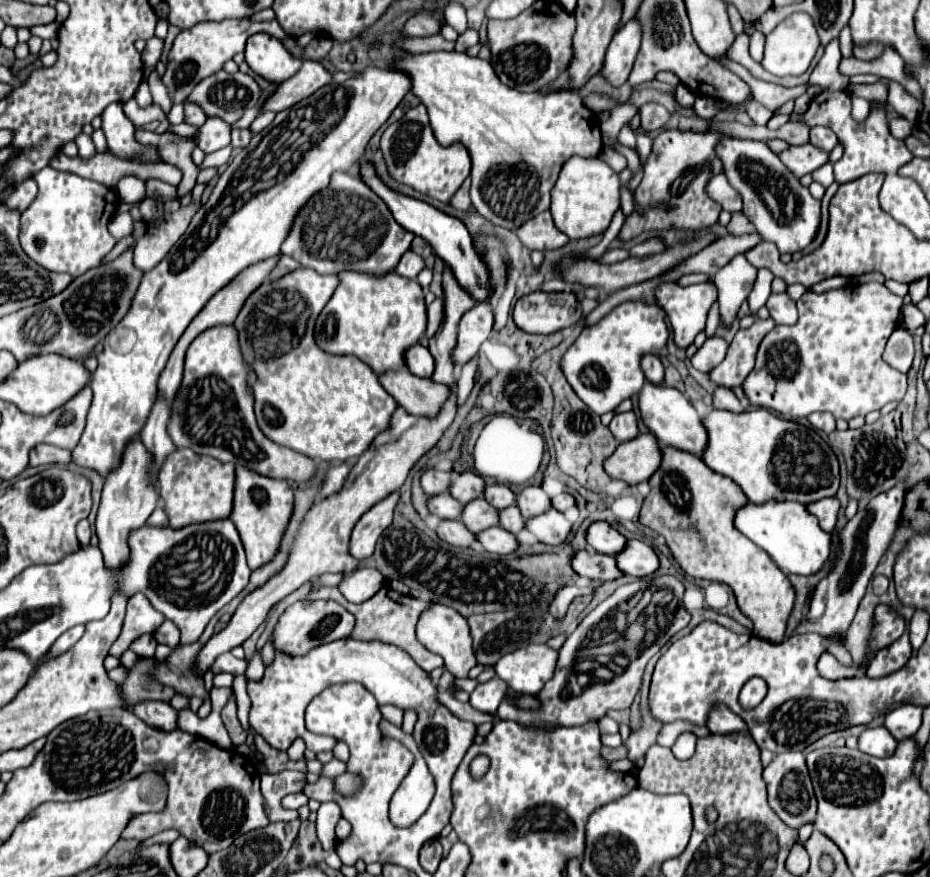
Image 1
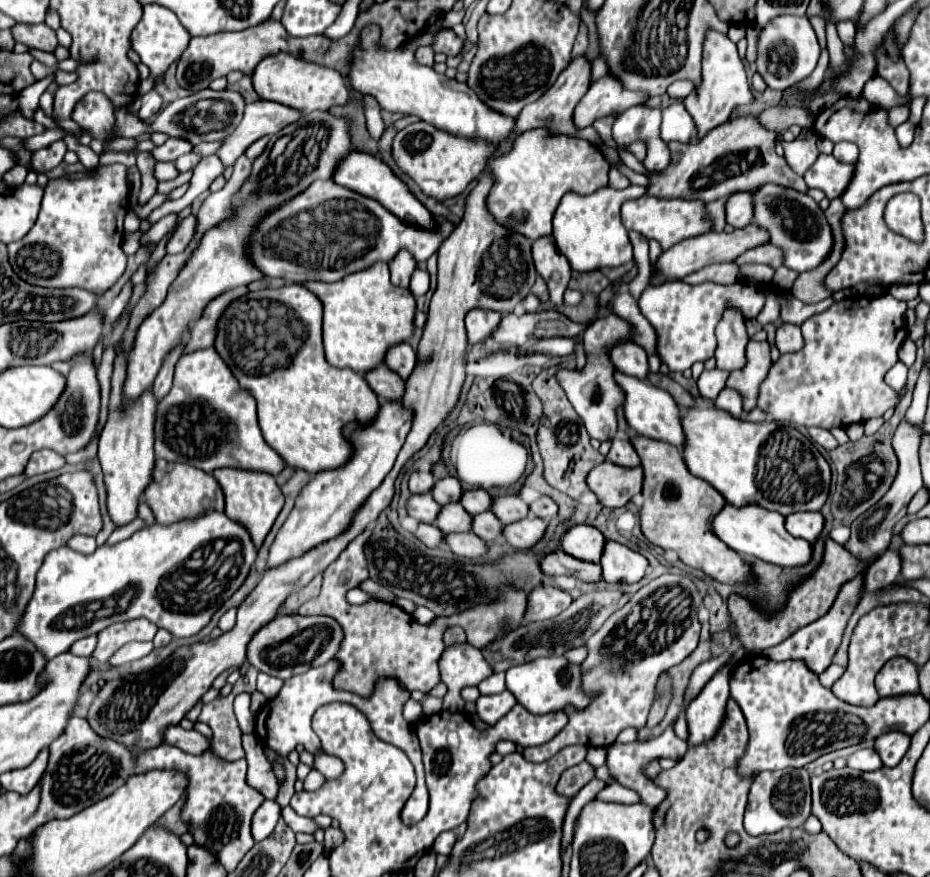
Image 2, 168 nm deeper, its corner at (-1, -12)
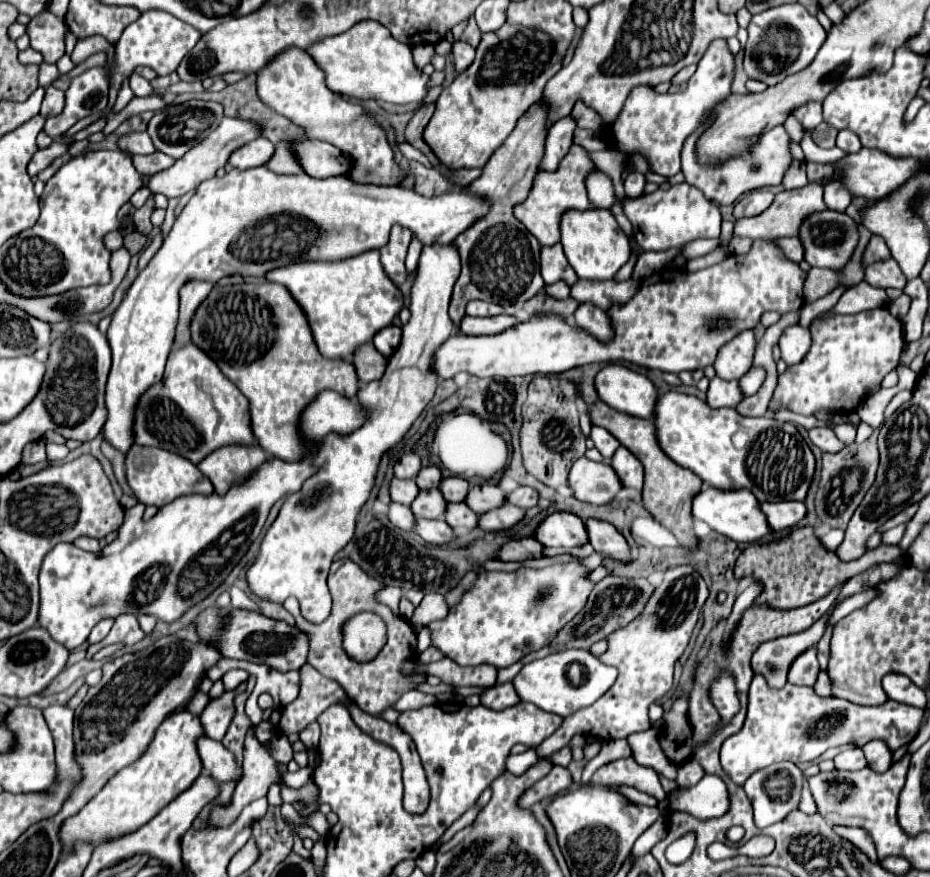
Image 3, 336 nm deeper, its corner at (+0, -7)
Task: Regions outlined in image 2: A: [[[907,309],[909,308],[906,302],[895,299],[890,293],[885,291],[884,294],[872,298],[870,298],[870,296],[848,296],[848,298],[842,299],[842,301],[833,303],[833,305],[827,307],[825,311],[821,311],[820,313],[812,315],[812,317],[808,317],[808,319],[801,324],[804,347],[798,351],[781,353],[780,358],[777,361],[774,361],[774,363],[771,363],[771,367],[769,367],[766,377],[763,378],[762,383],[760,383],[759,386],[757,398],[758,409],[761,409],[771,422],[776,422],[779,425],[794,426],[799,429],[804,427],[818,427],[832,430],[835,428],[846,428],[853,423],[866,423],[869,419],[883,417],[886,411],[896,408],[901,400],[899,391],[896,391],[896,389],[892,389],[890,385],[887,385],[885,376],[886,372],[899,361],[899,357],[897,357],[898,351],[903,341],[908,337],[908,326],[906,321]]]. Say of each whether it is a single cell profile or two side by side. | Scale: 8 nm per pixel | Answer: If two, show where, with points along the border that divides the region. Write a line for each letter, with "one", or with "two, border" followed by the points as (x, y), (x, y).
A: one

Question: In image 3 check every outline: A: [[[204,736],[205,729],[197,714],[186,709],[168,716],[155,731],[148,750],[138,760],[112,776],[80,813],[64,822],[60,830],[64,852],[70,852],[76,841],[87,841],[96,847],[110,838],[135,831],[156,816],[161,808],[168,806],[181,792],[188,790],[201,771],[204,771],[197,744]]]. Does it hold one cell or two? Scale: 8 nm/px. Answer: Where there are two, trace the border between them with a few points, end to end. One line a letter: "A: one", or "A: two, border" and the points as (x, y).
A: one

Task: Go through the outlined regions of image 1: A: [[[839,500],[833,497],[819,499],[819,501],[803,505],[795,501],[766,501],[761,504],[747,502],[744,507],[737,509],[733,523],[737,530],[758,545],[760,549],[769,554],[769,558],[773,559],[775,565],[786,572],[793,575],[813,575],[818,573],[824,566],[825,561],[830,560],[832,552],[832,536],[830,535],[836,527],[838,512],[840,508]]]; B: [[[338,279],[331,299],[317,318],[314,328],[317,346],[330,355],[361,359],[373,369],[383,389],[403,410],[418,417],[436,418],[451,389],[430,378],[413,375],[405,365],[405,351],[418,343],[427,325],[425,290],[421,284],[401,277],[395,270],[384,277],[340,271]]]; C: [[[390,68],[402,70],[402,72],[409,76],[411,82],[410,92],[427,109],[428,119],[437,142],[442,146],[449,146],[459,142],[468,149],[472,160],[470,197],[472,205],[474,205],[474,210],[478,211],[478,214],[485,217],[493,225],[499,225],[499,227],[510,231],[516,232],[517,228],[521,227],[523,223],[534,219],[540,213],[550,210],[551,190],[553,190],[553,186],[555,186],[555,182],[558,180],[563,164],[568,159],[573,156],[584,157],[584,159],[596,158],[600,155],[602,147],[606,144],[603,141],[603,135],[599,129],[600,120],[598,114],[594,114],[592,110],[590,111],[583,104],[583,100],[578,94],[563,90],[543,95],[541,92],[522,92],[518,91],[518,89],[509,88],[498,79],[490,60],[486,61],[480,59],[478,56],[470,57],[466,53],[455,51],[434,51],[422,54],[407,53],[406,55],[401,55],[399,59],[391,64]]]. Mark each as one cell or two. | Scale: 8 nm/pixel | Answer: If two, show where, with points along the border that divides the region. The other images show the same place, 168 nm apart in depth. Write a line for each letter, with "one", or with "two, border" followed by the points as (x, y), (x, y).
A: two, border (804, 505), (814, 516), (818, 524), (829, 534)
B: two, border (405, 368), (385, 370), (378, 376)
C: one

